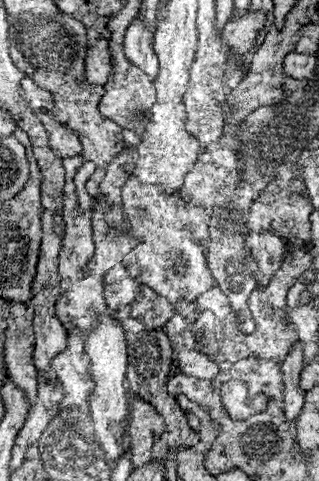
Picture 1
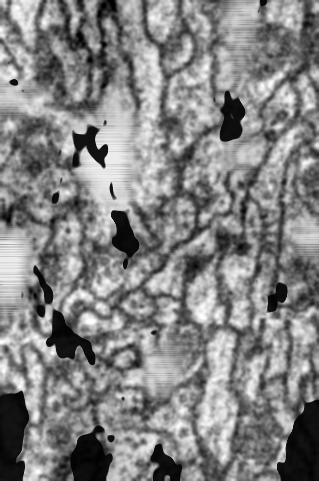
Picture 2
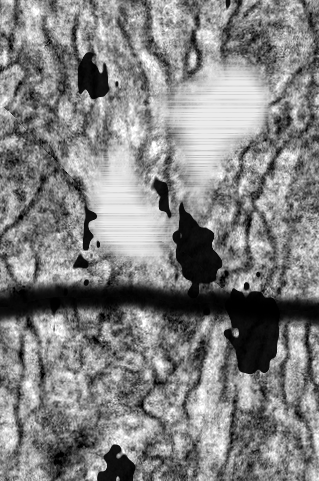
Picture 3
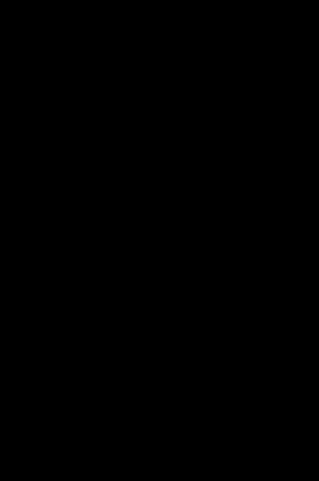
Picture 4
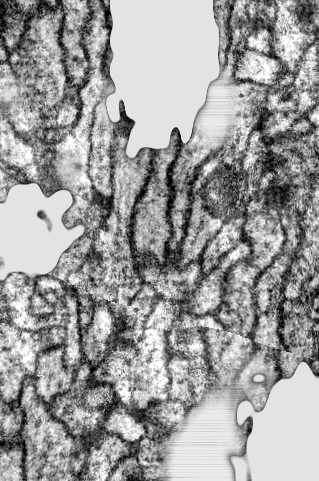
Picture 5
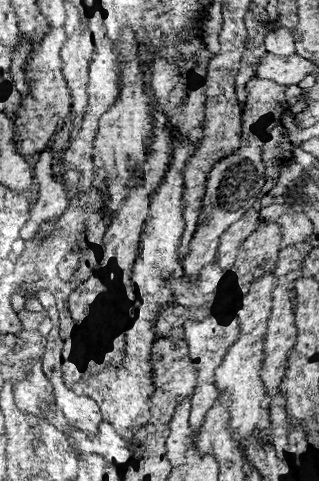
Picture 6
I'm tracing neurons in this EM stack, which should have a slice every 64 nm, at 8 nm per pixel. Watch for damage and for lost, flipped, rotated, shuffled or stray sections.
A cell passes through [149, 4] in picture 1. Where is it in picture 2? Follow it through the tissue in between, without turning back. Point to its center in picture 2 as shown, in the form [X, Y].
[184, 49]

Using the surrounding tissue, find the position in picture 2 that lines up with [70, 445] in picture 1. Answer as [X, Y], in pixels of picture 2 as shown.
[255, 432]

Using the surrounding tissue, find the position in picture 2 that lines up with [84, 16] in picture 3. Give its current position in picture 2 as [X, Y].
[79, 15]

